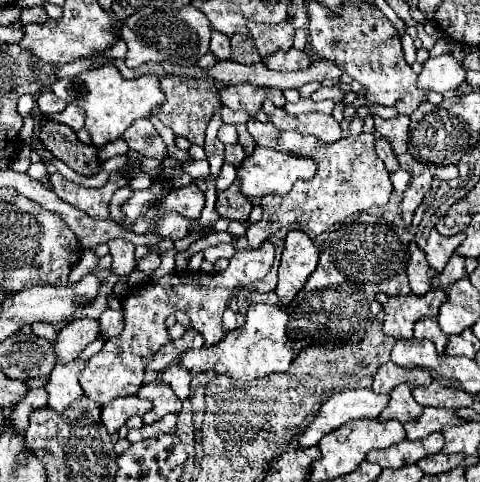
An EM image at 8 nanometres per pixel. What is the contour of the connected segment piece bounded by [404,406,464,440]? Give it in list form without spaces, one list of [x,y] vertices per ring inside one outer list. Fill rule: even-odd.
[[[426,406],[422,416],[412,420],[412,422],[406,422],[404,428],[406,428],[408,440],[420,440],[432,432],[440,432],[448,424],[464,424],[464,420],[458,418],[456,412],[450,408]]]

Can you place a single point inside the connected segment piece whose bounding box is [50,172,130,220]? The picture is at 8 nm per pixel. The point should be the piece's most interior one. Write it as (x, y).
(95, 201)

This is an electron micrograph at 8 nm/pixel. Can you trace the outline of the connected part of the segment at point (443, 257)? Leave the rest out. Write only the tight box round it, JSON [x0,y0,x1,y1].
[424,228,464,270]

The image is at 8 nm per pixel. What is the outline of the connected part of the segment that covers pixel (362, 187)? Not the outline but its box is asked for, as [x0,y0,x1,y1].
[274,132,392,232]

